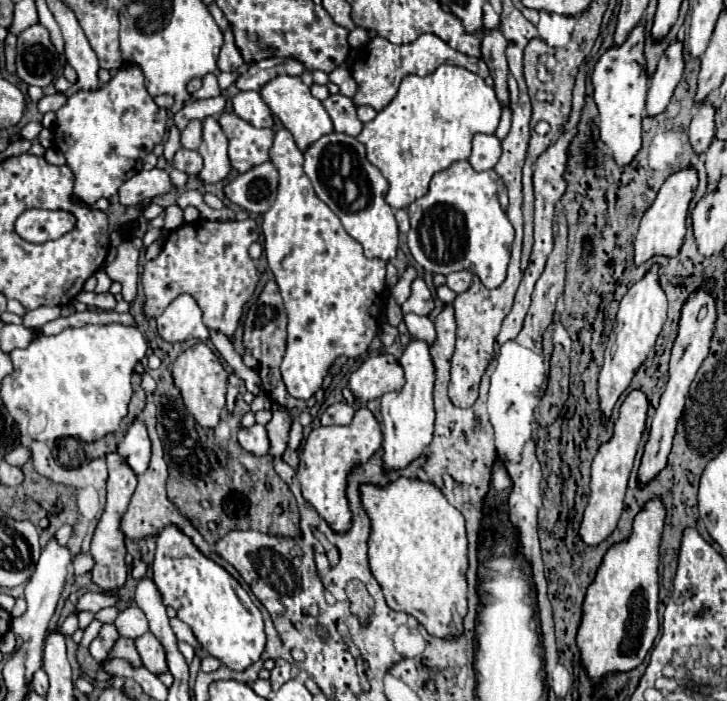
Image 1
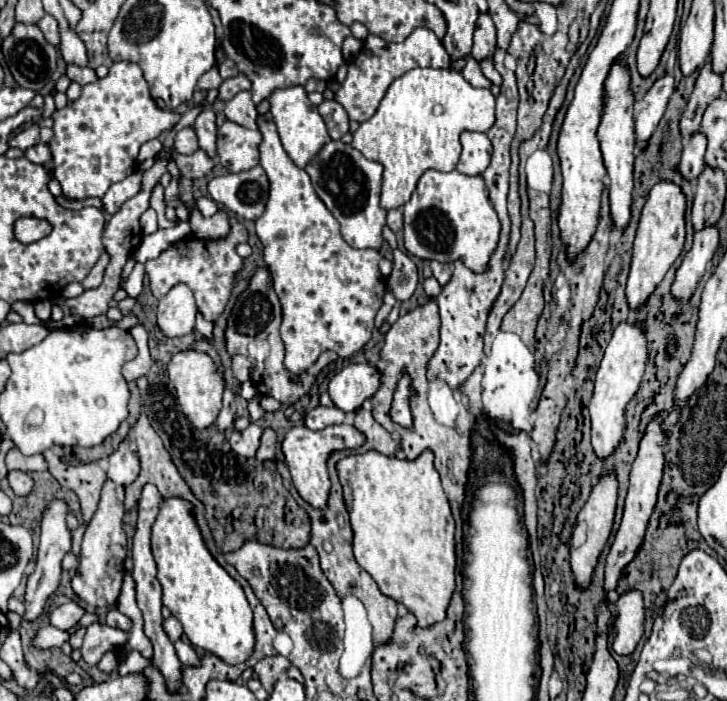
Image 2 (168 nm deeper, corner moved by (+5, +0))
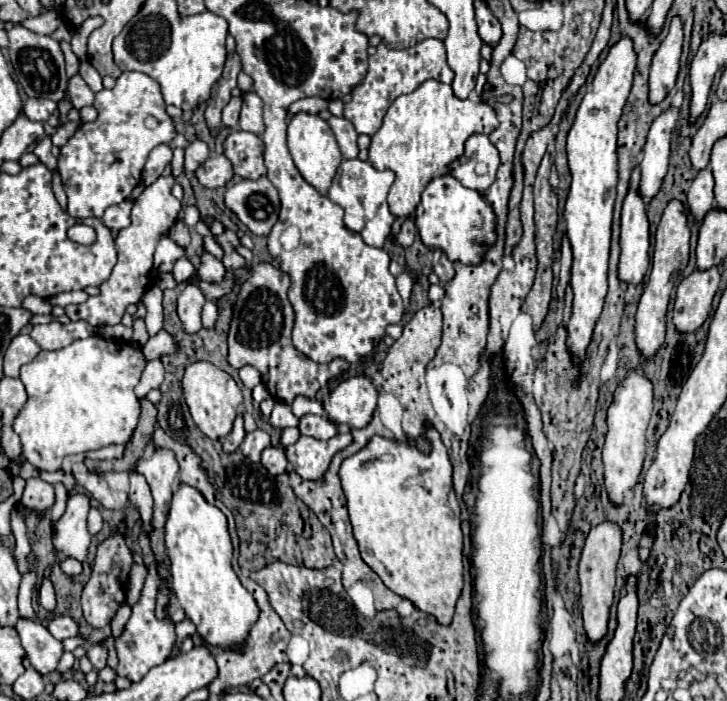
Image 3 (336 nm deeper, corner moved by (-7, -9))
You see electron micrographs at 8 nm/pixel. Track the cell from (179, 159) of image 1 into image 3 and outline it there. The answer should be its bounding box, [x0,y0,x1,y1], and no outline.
[196,154,234,188]

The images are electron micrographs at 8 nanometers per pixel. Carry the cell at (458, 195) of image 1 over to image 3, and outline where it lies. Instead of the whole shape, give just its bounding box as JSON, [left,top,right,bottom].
[416,174,496,266]

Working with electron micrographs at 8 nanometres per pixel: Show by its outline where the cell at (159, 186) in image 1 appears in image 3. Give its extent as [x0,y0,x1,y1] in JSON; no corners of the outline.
[102,200,134,230]

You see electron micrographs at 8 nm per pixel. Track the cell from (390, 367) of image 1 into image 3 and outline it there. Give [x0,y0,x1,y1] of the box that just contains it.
[324,376,378,428]

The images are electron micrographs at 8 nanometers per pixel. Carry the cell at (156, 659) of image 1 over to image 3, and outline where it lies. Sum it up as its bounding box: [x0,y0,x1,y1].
[88,644,108,670]

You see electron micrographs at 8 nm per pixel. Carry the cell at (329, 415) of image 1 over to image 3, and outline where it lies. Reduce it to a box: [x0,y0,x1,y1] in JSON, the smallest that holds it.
[298,414,338,440]

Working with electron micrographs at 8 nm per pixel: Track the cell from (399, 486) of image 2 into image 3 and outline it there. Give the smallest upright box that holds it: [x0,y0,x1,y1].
[338,426,462,626]

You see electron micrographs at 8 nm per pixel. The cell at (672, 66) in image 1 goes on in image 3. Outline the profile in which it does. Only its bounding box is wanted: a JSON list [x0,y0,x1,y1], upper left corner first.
[640,108,678,198]

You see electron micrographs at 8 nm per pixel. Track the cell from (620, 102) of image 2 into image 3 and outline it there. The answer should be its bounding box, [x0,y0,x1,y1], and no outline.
[618,188,650,284]

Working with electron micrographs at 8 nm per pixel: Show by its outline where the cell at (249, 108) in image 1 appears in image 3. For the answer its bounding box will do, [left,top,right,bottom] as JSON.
[240,92,264,134]

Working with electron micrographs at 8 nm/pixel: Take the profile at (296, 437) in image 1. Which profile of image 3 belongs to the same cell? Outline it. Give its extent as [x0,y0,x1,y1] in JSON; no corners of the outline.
[270,400,298,428]

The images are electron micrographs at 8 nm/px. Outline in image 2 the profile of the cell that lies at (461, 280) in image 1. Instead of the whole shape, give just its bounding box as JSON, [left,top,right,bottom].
[430,261,452,285]

